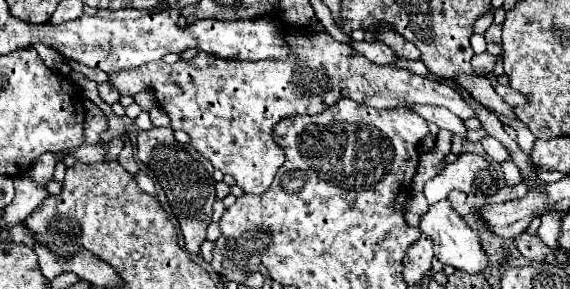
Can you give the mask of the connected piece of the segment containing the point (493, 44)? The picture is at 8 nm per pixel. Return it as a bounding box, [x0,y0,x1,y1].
[485,23,503,51]

